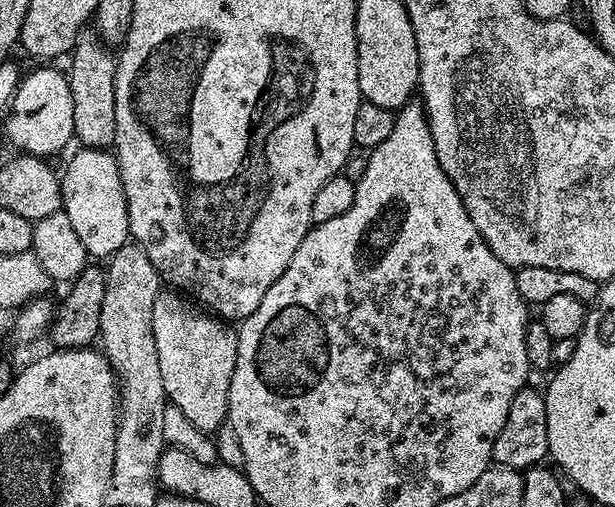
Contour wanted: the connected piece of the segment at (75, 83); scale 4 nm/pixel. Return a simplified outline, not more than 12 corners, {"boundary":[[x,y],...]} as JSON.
{"boundary":[[80,34],[66,69],[74,137],[116,143],[117,54]]}

